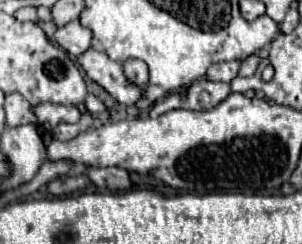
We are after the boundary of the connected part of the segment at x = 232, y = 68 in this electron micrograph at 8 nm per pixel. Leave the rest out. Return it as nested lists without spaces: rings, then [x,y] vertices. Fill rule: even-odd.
[[[231,60],[231,62],[217,62],[207,70],[207,78],[215,80],[215,82],[231,82],[237,76],[239,70],[239,62]]]

